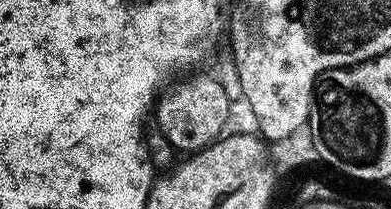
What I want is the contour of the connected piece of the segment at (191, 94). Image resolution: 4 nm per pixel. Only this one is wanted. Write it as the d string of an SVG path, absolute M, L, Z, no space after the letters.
M213 75L189 78L174 82L155 105L156 126L161 127L177 153L196 153L216 143L226 134L229 123L228 89Z

